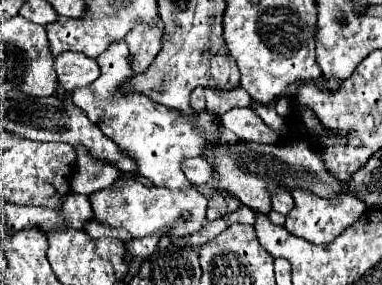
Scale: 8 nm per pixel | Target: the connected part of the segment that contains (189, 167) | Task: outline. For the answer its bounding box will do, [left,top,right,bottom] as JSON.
[182,158,212,186]

